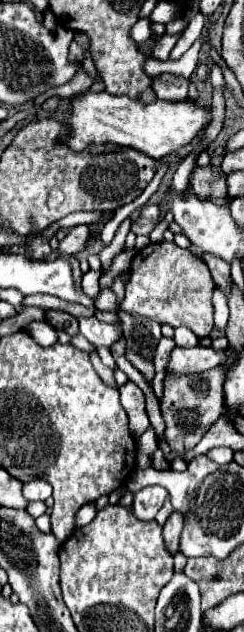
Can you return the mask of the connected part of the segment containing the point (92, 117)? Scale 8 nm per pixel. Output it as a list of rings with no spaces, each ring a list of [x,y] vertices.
[[[83,92],[81,100],[71,104],[71,116],[67,126],[71,128],[71,136],[67,136],[67,144],[73,150],[83,150],[89,144],[117,144],[135,148],[155,160],[171,156],[181,146],[189,144],[193,136],[211,120],[211,114],[201,110],[191,102],[151,102],[143,104],[125,96],[111,96],[107,92]]]

